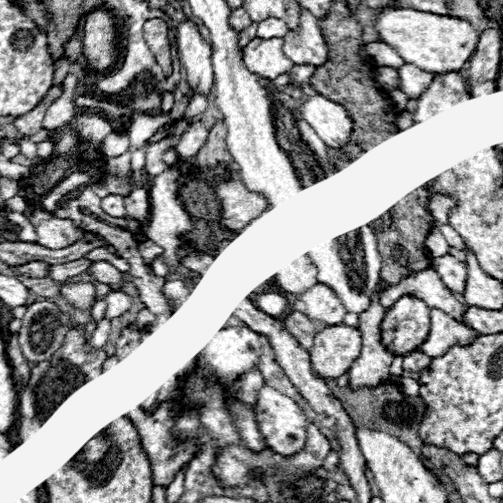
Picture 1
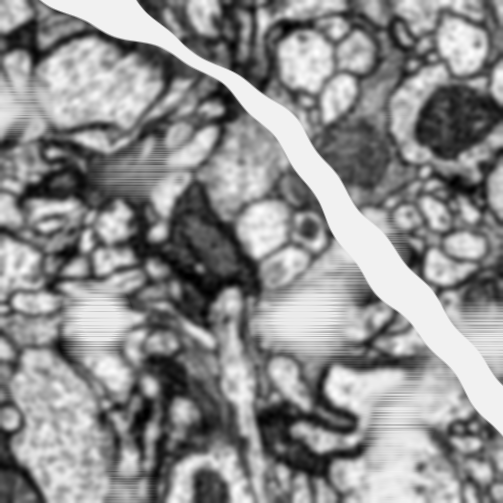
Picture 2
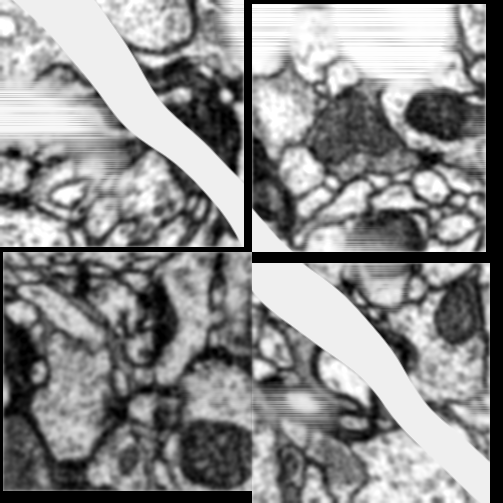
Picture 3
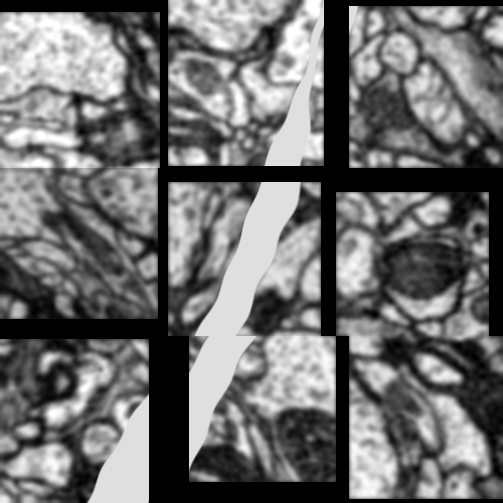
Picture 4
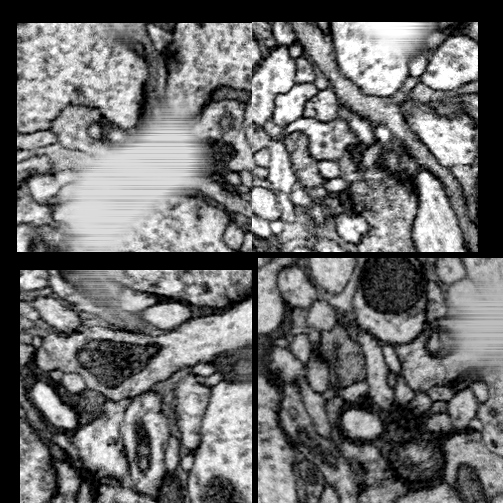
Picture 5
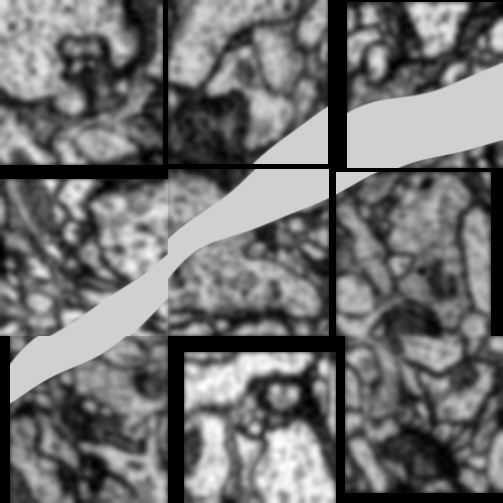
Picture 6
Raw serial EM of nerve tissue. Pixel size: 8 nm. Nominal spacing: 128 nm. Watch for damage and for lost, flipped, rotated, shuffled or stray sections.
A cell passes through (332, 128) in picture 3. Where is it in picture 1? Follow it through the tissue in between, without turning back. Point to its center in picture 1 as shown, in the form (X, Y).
(402, 217)

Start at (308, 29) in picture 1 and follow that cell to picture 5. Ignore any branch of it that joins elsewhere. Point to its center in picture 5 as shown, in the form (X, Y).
(324, 106)

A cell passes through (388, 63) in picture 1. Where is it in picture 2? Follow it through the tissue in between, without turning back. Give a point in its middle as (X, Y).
(425, 45)

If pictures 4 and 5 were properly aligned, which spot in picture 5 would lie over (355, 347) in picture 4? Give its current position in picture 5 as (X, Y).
(291, 390)

